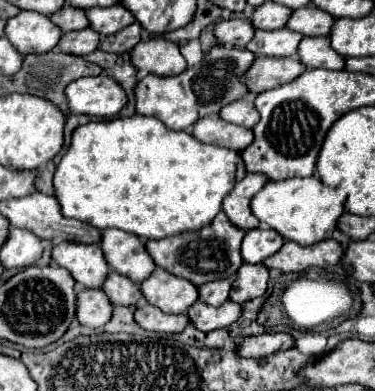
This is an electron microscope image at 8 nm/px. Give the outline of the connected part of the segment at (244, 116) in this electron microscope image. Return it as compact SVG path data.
M240 98L234 100L234 104L226 104L226 108L222 108L220 112L220 118L230 124L252 128L258 122L258 110L254 108L252 98Z

